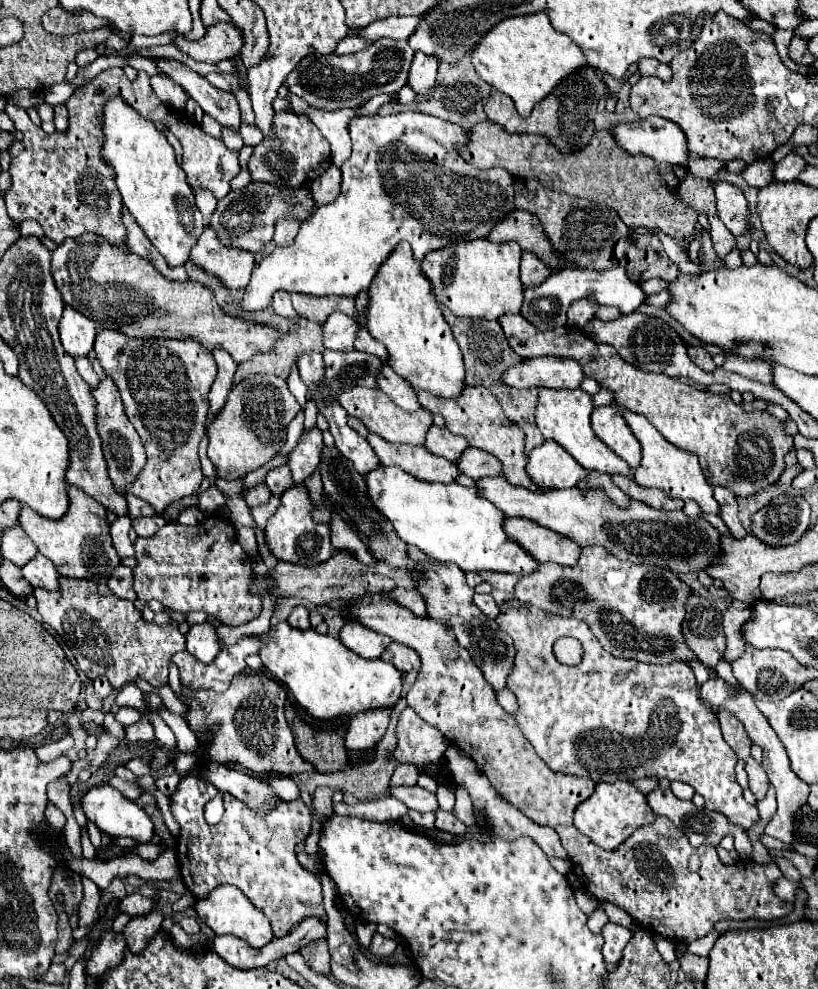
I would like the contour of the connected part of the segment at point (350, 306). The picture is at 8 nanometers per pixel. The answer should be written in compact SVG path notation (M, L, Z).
M292 293L292 305L298 315L304 315L312 321L326 321L334 311L354 315L354 299L350 297L306 297L304 293Z

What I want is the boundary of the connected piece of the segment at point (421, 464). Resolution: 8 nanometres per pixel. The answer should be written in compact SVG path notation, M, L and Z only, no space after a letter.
M374 433L368 435L368 443L372 445L382 465L400 467L422 481L448 485L460 477L460 471L452 461L432 455L420 445L392 445Z

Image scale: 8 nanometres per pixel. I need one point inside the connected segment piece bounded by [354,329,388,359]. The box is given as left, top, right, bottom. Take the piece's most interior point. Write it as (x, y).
(364, 342)

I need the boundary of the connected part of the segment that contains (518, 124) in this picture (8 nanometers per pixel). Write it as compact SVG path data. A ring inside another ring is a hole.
M586 65L578 71L574 71L572 75L568 75L562 83L558 83L558 87L546 97L542 99L532 115L528 119L522 119L520 113L514 109L514 103L510 101L510 97L506 97L504 93L492 91L484 111L488 115L488 119L492 123L502 125L506 131L510 133L536 133L536 135L548 135L550 141L564 153L568 151L580 151L586 147L586 143L590 141L592 133L594 133L594 115L596 115L596 107L602 95L608 93L608 87L602 81L602 75L598 69Z

